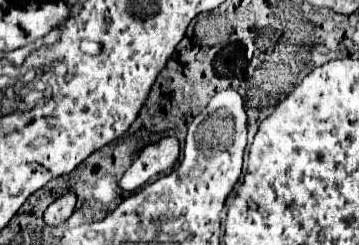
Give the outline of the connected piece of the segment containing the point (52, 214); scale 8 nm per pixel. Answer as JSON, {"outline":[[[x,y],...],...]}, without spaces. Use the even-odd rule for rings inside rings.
{"outline":[[[66,193],[60,199],[56,199],[46,211],[44,211],[44,223],[46,225],[60,225],[66,219],[70,219],[72,211],[74,211],[74,203],[76,203],[76,195],[74,193]]]}

